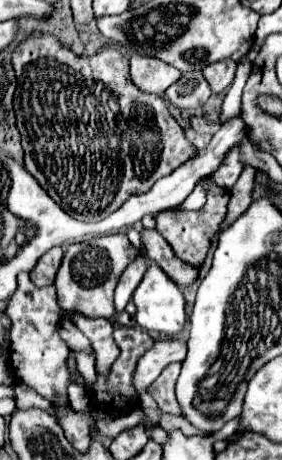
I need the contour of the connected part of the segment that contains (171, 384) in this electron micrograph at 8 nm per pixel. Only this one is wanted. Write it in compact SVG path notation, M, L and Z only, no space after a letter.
M173 363L173 365L165 367L165 371L161 371L161 375L151 385L151 395L163 413L181 417L181 409L179 409L179 403L175 397L175 383L177 383L179 371L181 371L181 363Z

